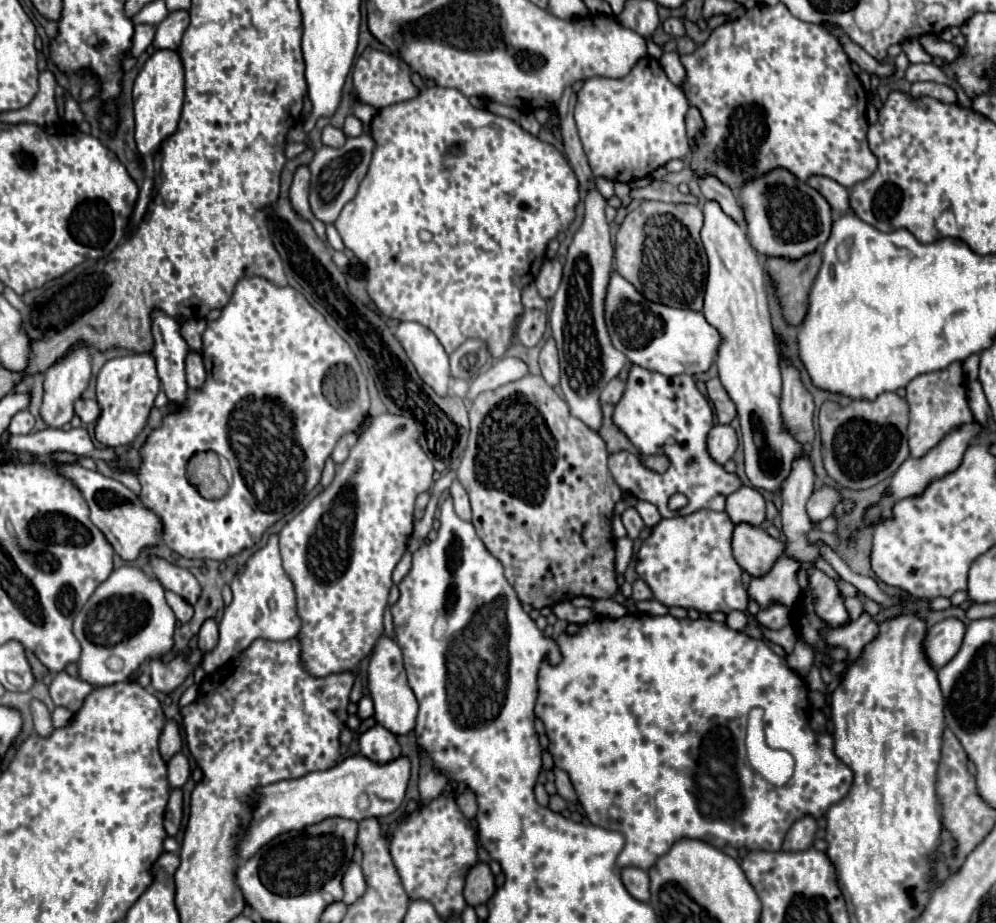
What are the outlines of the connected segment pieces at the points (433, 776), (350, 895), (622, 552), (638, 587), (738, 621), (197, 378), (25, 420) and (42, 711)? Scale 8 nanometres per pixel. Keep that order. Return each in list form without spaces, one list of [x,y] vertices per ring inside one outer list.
[[[422,754],[420,756],[420,770],[419,770],[419,794],[420,803],[428,804],[434,798],[438,798],[446,786],[446,776],[444,774],[436,774],[430,760]]]
[[[356,862],[350,864],[348,872],[342,878],[342,886],[344,886],[344,898],[342,898],[342,902],[346,902],[346,904],[356,902],[364,894],[366,880],[364,880],[364,874],[360,870],[360,864],[356,864]]]
[[[618,538],[616,540],[616,572],[624,574],[630,558],[632,558],[632,538]]]
[[[636,580],[634,584],[632,584],[632,588],[634,588],[634,592],[632,592],[632,598],[638,602],[638,600],[650,600],[652,598],[652,590],[644,584],[644,580]]]
[[[730,612],[726,624],[732,628],[732,630],[742,630],[748,622],[748,614],[746,612]]]
[[[188,352],[186,356],[186,380],[190,388],[198,388],[204,384],[206,372],[204,372],[204,364],[202,364],[202,354],[200,352]]]
[[[22,410],[12,418],[8,430],[12,434],[30,434],[32,428],[34,428],[34,416],[28,410]]]
[[[32,700],[32,702],[30,702],[30,708],[32,708],[32,716],[34,716],[36,734],[48,736],[48,734],[54,730],[54,728],[52,728],[52,718],[50,718],[48,708],[46,708],[44,702],[40,702],[40,700]]]

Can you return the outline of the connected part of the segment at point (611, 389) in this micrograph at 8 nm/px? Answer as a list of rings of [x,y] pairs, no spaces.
[[[614,378],[606,384],[604,392],[600,394],[600,402],[602,404],[616,404],[620,398],[622,398],[622,392],[624,392],[624,382]]]

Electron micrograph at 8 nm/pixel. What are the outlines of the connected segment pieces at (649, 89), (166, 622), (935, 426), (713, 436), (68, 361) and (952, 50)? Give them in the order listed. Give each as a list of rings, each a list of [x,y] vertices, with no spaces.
[[[646,56],[620,80],[586,80],[578,92],[574,120],[594,176],[614,182],[624,180],[628,184],[650,176],[668,160],[684,158],[688,154],[686,112],[688,100],[684,90],[668,80],[658,60]]]
[[[120,566],[104,580],[74,618],[74,636],[82,646],[80,680],[102,688],[124,682],[146,660],[160,660],[174,646],[176,616],[168,608],[162,584],[142,568]]]
[[[954,362],[944,370],[920,374],[906,386],[906,402],[910,404],[910,422],[908,422],[910,456],[914,456],[914,458],[924,456],[956,424],[964,424],[964,422],[972,420],[964,384],[966,384],[966,376],[962,370],[962,362]]]
[[[716,424],[710,434],[708,434],[708,440],[706,440],[706,448],[708,448],[708,454],[718,462],[718,464],[726,464],[734,450],[738,446],[738,440],[736,440],[736,432],[732,426],[724,426],[724,424]]]
[[[74,346],[68,356],[58,360],[46,374],[44,374],[44,400],[40,408],[42,420],[52,428],[62,428],[74,416],[74,402],[86,390],[86,380],[90,380],[90,352],[86,346]]]
[[[924,34],[924,36],[920,36],[920,42],[922,42],[922,46],[926,48],[926,52],[928,52],[930,56],[934,56],[934,58],[952,60],[952,58],[958,56],[958,48],[956,48],[954,44],[950,44],[950,42],[942,42],[942,40],[938,40],[936,36],[932,36],[932,34]]]

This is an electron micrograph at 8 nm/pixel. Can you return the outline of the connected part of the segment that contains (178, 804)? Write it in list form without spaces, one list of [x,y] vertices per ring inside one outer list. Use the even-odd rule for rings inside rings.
[[[176,788],[170,794],[166,816],[164,816],[164,828],[166,828],[168,836],[176,836],[180,822],[182,822],[182,790]]]

